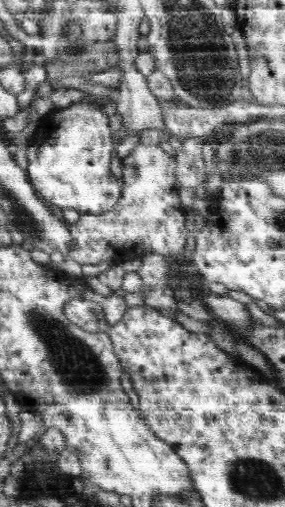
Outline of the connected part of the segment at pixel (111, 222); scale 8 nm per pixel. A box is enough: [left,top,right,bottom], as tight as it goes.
[65,144,187,266]

